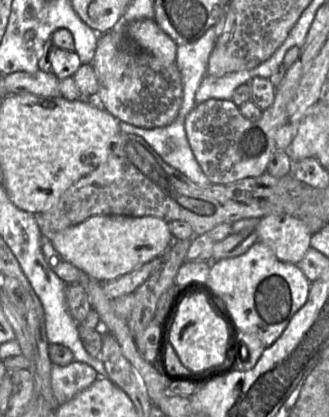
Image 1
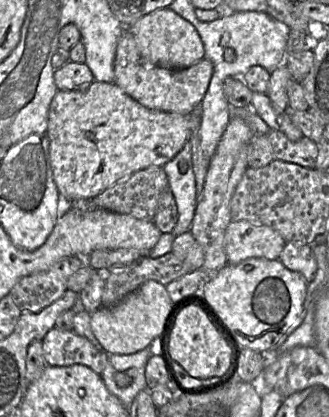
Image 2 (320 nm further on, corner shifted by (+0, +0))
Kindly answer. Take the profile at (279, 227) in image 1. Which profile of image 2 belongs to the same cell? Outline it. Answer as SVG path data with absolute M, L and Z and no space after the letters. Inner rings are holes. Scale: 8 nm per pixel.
M231 221L226 228L224 248L229 265L249 258L278 260L286 245L274 229L248 221Z

